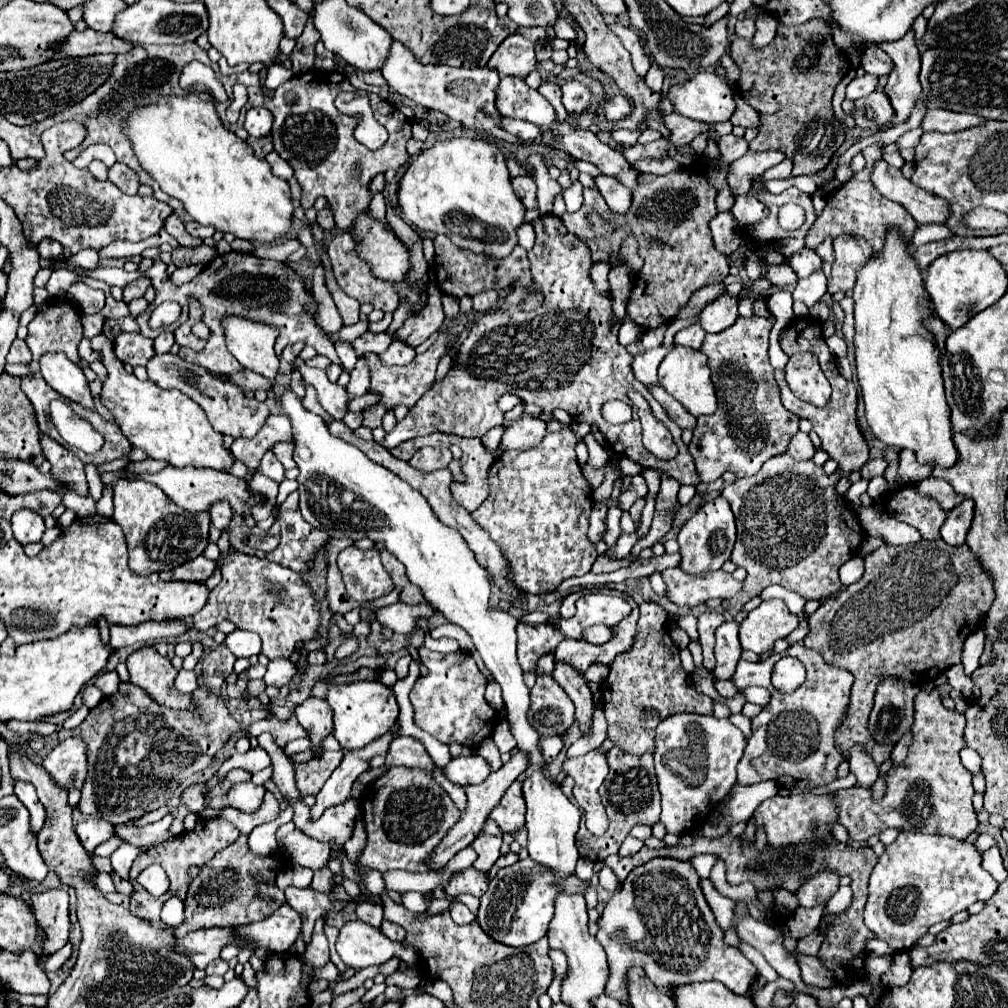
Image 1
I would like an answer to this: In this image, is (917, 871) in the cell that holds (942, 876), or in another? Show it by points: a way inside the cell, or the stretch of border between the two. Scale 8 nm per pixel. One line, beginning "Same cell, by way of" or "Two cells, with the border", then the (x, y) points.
Same cell, by way of (930, 872)

